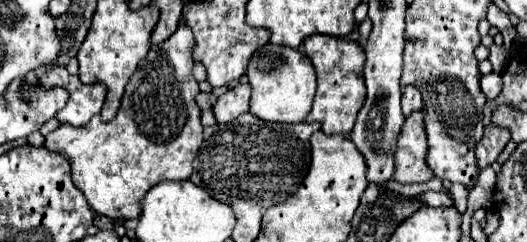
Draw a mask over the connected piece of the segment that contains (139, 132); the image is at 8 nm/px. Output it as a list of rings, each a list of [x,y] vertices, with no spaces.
[[[181,18],[177,32],[159,46],[153,46],[149,56],[141,60],[133,78],[129,80],[121,108],[109,124],[103,124],[99,116],[93,116],[83,126],[61,124],[55,132],[45,136],[45,148],[65,156],[71,164],[71,174],[75,186],[83,192],[89,208],[97,214],[109,216],[113,220],[129,220],[141,214],[141,198],[145,192],[163,182],[163,180],[185,180],[191,176],[191,164],[197,156],[197,150],[203,140],[203,126],[199,120],[201,110],[195,104],[195,96],[199,92],[199,84],[193,78],[193,32]]]

